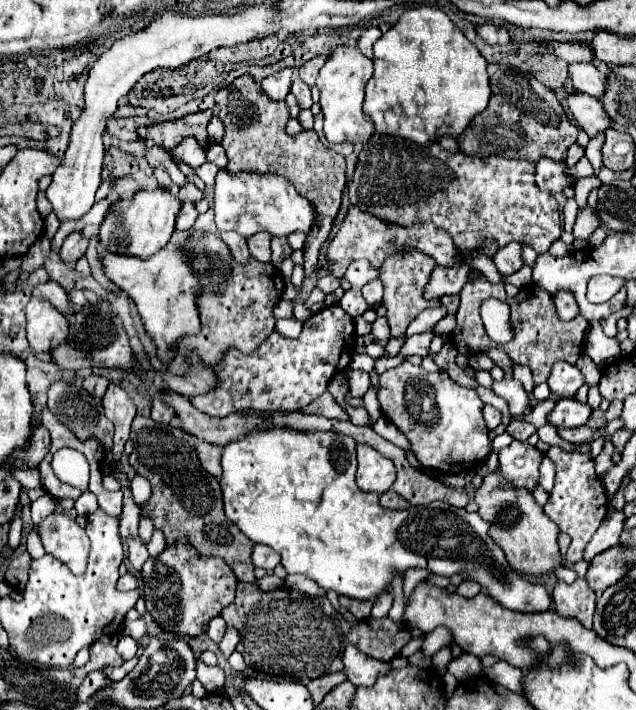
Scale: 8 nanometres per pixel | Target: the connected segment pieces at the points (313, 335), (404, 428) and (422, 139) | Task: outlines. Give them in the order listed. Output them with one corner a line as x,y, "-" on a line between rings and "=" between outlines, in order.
340,304
328,306
310,316
304,322
304,330
298,338
282,338
274,332
254,354
242,354
230,350
216,366
220,378
218,388
204,396
194,396
190,402
208,416
228,416
236,410
300,410
312,404
326,390
326,382
334,378
336,372
346,370
352,360
352,348
356,346
354,318
344,312
=
402,362
380,374
378,402
384,416
392,418
396,428
410,440
424,468
462,472
468,466
484,462
492,452
488,428
480,414
482,400
476,390
454,384
448,374
430,374
422,366
=
418,6
404,12
374,44
374,76
366,84
364,114
374,122
374,134
400,136
420,146
426,146
432,140
438,142
442,136
458,138
470,126
472,118
488,106
490,86
486,66
488,62
484,56
440,8

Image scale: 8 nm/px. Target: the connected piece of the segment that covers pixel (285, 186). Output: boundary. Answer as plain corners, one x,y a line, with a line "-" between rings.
220,170
214,186
214,214
218,230
234,230
246,238
256,232
270,232
272,236
288,236
290,232
308,232
312,222
316,222
316,208
304,196
300,196
294,186
278,174
236,174
230,176

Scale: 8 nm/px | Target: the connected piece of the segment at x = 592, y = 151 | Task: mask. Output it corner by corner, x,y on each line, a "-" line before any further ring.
598,133
596,138
592,138
590,142
588,142
588,146
586,146
586,158
590,160
590,164
594,166
594,174
598,174
598,168
602,166
602,146
605,141
605,134

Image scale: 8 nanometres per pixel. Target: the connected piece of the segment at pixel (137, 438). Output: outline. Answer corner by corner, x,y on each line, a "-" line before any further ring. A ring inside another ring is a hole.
136,416
130,440
134,442
130,466
152,484
152,496
142,506
142,514
152,520
156,530
164,532
166,542
176,544
184,538
202,556
220,556
226,560
240,582
256,582
254,564
250,560
254,544
224,516
220,482
200,466
194,438
170,424
160,428
152,418

